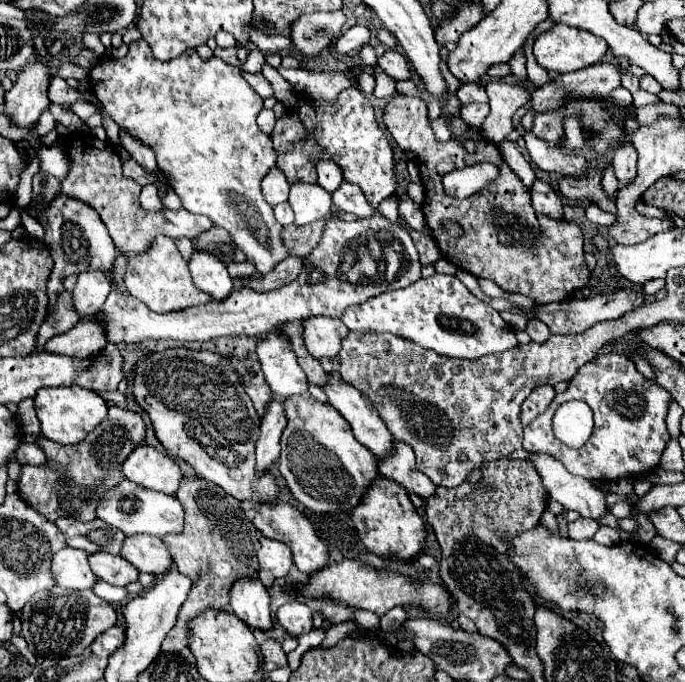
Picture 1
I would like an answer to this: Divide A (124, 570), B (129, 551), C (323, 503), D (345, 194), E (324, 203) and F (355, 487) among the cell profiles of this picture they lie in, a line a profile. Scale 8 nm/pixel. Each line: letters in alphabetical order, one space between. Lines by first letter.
A
B
C F
D
E

